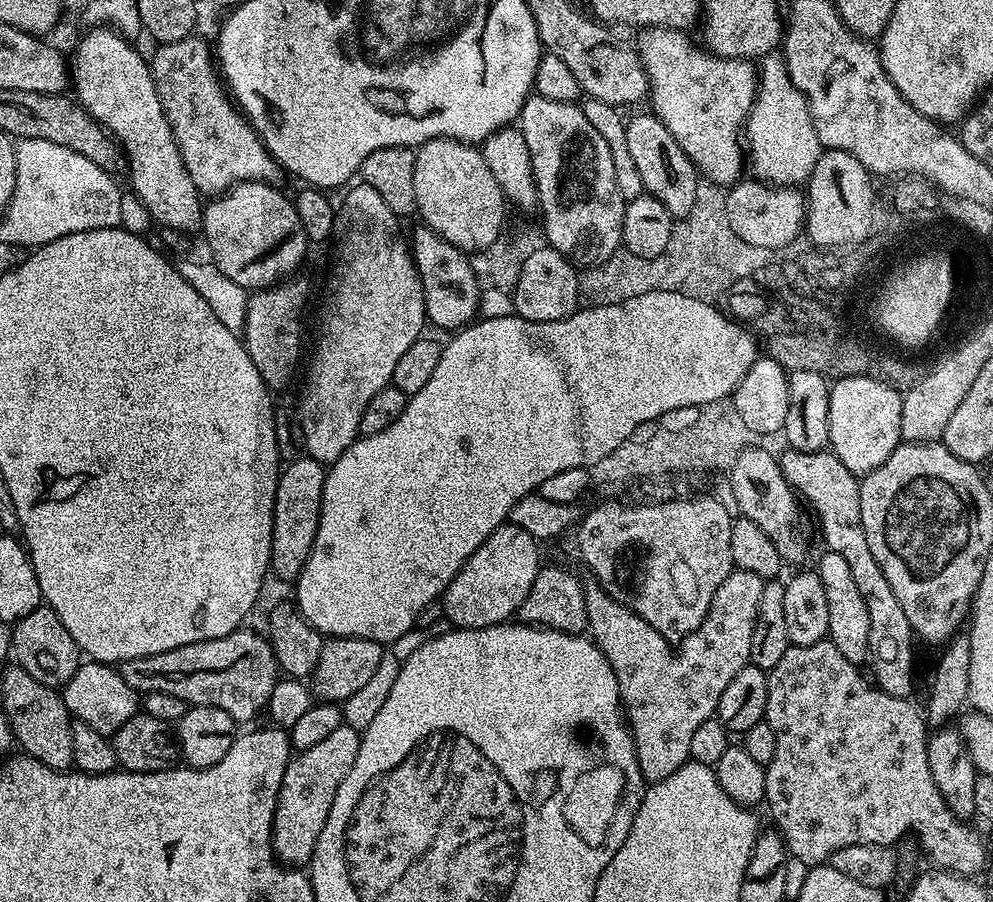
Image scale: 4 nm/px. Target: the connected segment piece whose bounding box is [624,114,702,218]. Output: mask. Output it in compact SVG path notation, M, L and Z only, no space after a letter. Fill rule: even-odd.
M654 114L648 116L636 116L633 120L629 119L624 125L626 130L626 147L630 149L630 155L634 158L634 166L638 170L639 177L642 178L642 186L645 193L654 198L658 198L658 202L662 202L662 206L666 208L673 218L683 218L690 214L690 206L694 206L696 201L696 191L700 189L702 180L696 171L696 167L692 165L687 155L661 120L657 119Z

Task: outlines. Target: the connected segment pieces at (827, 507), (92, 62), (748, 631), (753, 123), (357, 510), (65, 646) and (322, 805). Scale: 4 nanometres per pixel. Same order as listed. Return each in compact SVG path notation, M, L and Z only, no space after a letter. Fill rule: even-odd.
M784 450L784 453L779 453L778 459L780 461L780 469L786 478L786 482L792 491L801 501L808 503L810 511L816 515L816 520L820 523L820 532L824 535L823 547L829 552L837 552L842 554L842 558L846 558L846 563L850 565L850 571L854 578L854 583L858 585L858 590L862 594L862 598L866 602L866 614L870 614L870 642L868 643L868 660L872 664L872 676L876 687L880 688L886 694L891 696L902 696L905 698L911 697L912 692L912 640L914 641L914 633L910 622L906 622L906 614L902 611L902 606L898 602L898 598L894 598L894 590L890 590L890 582L886 582L886 574L882 574L882 566L878 566L878 562L874 562L874 554L870 554L870 546L866 546L866 534L862 530L862 498L860 497L860 480L850 470L846 470L846 466L842 466L842 462L830 450L823 452L794 452L791 450Z
M103 26L93 27L80 40L80 45L76 48L76 53L70 56L70 84L74 91L75 99L85 108L85 110L98 121L104 128L104 131L116 141L117 145L122 149L123 155L128 160L128 176L132 179L130 185L131 191L145 204L146 210L152 216L153 221L157 225L165 224L168 228L173 228L176 232L192 232L201 227L202 224L202 194L194 186L194 182L190 182L190 174L186 174L186 166L182 162L182 154L178 150L178 142L174 142L174 134L170 130L170 122L166 118L166 114L162 110L162 102L158 98L158 90L154 86L154 78L152 70L147 59L140 57L140 52L136 48L132 48L133 41L120 35L119 32Z
M736 568L714 591L705 620L675 646L654 630L653 626L648 625L638 613L608 596L596 582L585 587L587 631L602 650L602 654L606 654L614 670L614 678L618 678L620 703L632 732L632 741L636 744L638 766L645 781L655 782L670 778L674 770L689 763L690 738L694 730L698 730L702 722L713 719L722 690L730 686L730 678L734 678L738 670L750 663L751 635L754 634L758 601L762 599L765 583L765 577L750 574L750 570Z
M774 51L768 56L761 56L758 61L756 97L746 121L746 160L750 168L752 164L751 175L769 186L803 185L814 170L821 151L822 145L814 130L808 103L802 90L798 90L798 86L794 86L788 73L788 67L784 65L783 55L779 51Z
M666 295L626 298L626 302L617 304L596 302L593 305L593 308L581 307L558 322L530 322L513 314L489 320L480 318L459 329L453 335L456 337L441 347L438 366L430 377L430 382L426 382L422 390L409 396L402 415L390 426L386 426L386 430L360 436L348 447L346 454L342 454L342 458L330 465L324 473L318 534L314 538L310 558L306 558L306 566L294 581L295 607L317 632L328 638L366 638L390 646L395 640L402 638L402 634L417 627L422 610L443 597L444 591L450 586L458 570L462 570L470 554L474 554L474 550L478 550L478 546L482 546L482 542L486 542L486 538L490 538L490 534L494 534L494 530L498 530L498 526L511 517L516 503L533 495L540 489L542 482L546 482L546 478L554 478L554 474L562 474L562 470L591 469L606 454L610 454L618 446L627 445L635 427L642 422L659 421L660 416L667 417L680 408L695 410L701 406L727 401L746 370L750 370L750 366L758 359L758 340L744 329L747 327L743 323L737 322L719 307L714 310L695 307L694 302Z
M41 606L30 610L26 618L16 621L10 632L10 652L14 657L15 663L30 678L38 678L42 686L50 686L57 690L63 689L70 678L80 668L82 663L82 653L79 646L70 638L70 630L62 626L62 618L54 614L54 610L47 606Z
M343 723L338 726L338 730L331 732L330 738L297 751L289 760L286 774L282 774L272 823L272 850L281 864L304 866L311 861L318 834L322 834L330 806L334 806L334 794L338 794L342 778L350 774L354 758L358 758L360 738L361 733L357 729Z

